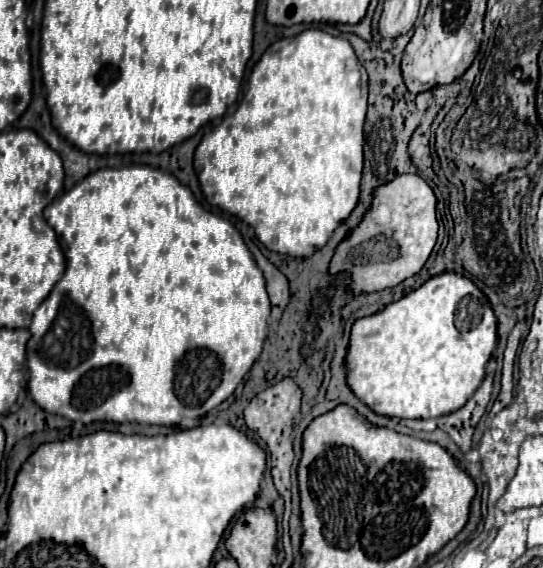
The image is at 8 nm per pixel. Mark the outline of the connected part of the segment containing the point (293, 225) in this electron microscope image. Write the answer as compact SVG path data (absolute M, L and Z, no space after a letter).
M308 29L308 31L304 31L296 37L276 41L274 45L270 45L266 49L262 59L252 69L250 79L248 79L248 91L244 93L236 111L226 115L222 119L222 123L216 129L212 129L210 133L206 133L200 141L200 145L196 147L194 167L196 167L200 187L202 187L202 193L204 193L206 201L210 205L220 207L222 211L226 211L230 215L240 217L237 228L246 242L260 239L260 243L268 251L274 251L274 253L280 253L280 255L290 255L290 257L296 257L296 259L304 259L304 257L314 255L314 251L322 249L330 241L336 227L340 227L342 223L348 221L350 213L358 205L360 179L362 179L362 169L364 169L364 117L366 117L366 107L368 107L368 73L362 67L362 63L358 61L350 41L346 41L342 37L332 37L330 33L320 31L320 29Z

